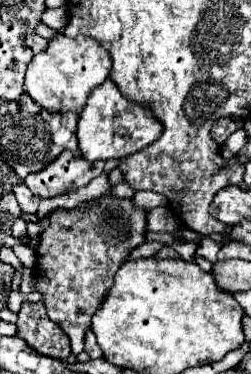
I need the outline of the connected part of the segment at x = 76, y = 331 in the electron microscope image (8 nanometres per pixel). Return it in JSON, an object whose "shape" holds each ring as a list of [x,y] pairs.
{"shape":[[[103,196],[85,210],[55,210],[49,216],[49,226],[39,234],[35,252],[35,290],[43,294],[47,316],[69,336],[73,354],[83,352],[85,332],[115,282],[115,270],[131,250],[145,242],[145,236],[147,212],[135,206],[133,198]]]}

